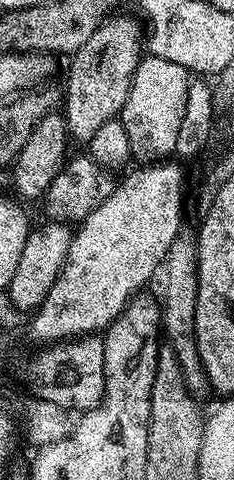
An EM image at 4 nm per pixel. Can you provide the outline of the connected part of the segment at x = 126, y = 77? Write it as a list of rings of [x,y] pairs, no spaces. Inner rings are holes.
[[[106,19],[83,43],[78,53],[72,54],[69,65],[69,74],[65,77],[65,93],[63,89],[63,116],[68,136],[81,143],[87,143],[103,123],[114,120],[127,103],[127,95],[131,91],[131,83],[135,71],[139,67],[143,56],[143,31],[135,22],[129,19]]]

